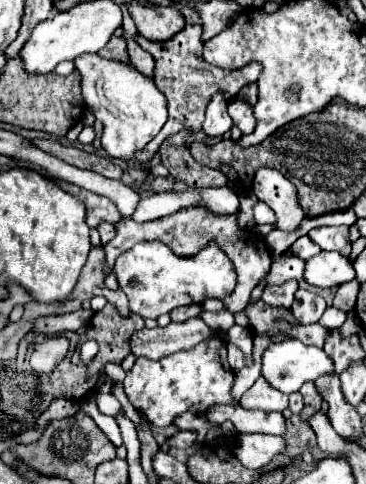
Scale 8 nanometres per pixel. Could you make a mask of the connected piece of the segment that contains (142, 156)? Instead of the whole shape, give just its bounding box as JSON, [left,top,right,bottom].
[136,26,260,164]

